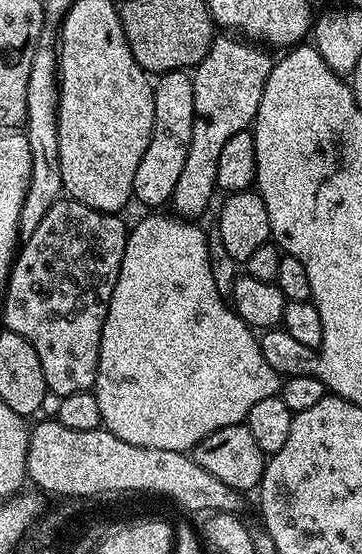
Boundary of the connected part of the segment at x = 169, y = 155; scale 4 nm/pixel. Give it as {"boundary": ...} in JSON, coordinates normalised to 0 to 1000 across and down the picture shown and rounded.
{"boundary":[[[522,128],[453,130],[423,146],[425,153],[425,233],[409,256],[409,271],[398,271],[398,285],[387,285],[387,300],[376,300],[370,323],[373,363],[406,368],[406,377],[436,379],[445,368],[467,370],[481,359],[486,329],[497,329],[497,314],[508,307],[508,292],[519,292],[519,262],[530,258],[530,213],[536,211],[536,148]]]}

